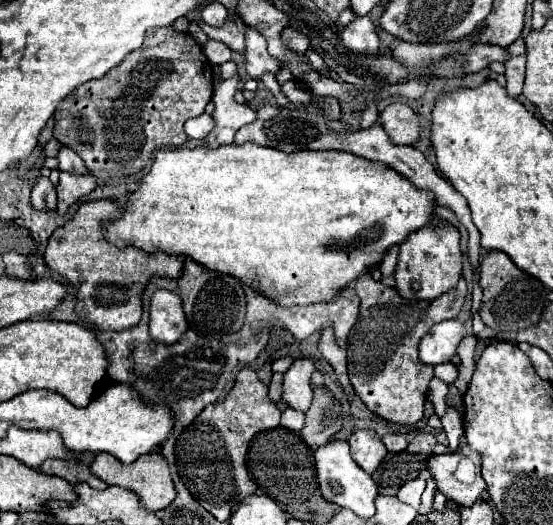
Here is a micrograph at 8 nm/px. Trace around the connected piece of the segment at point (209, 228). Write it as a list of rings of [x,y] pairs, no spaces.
[[[228,144],[228,146],[218,146],[218,148],[174,148],[174,150],[158,150],[154,164],[150,172],[140,180],[138,190],[134,190],[132,198],[122,206],[120,218],[112,218],[104,222],[104,234],[106,238],[116,244],[118,248],[126,246],[136,246],[144,252],[166,252],[174,256],[188,256],[196,262],[200,262],[206,268],[218,270],[232,274],[240,278],[244,284],[248,284],[252,290],[270,296],[274,302],[292,306],[292,304],[312,304],[312,302],[322,302],[322,300],[332,300],[346,284],[356,280],[364,270],[370,270],[380,264],[380,258],[384,256],[384,250],[394,244],[402,244],[406,236],[430,222],[434,208],[434,198],[432,194],[424,190],[416,190],[410,180],[406,180],[402,174],[396,174],[394,170],[388,170],[388,166],[380,166],[380,162],[368,162],[366,158],[358,158],[350,152],[338,152],[338,150],[322,150],[322,152],[312,152],[312,150],[302,150],[302,152],[280,152],[276,148],[266,148],[258,144]]]

